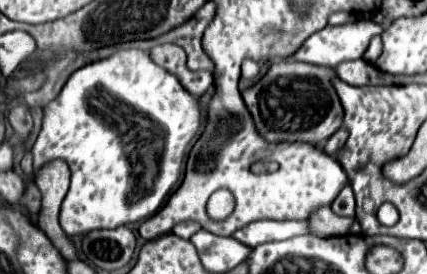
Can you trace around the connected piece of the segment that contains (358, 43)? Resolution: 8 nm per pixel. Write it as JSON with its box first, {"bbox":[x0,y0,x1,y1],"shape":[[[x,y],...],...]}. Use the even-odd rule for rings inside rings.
{"bbox":[291,20,383,68],"shape":[[[357,20],[343,26],[325,26],[311,34],[291,60],[335,68],[339,62],[363,58],[369,40],[383,28],[373,20]]]}

